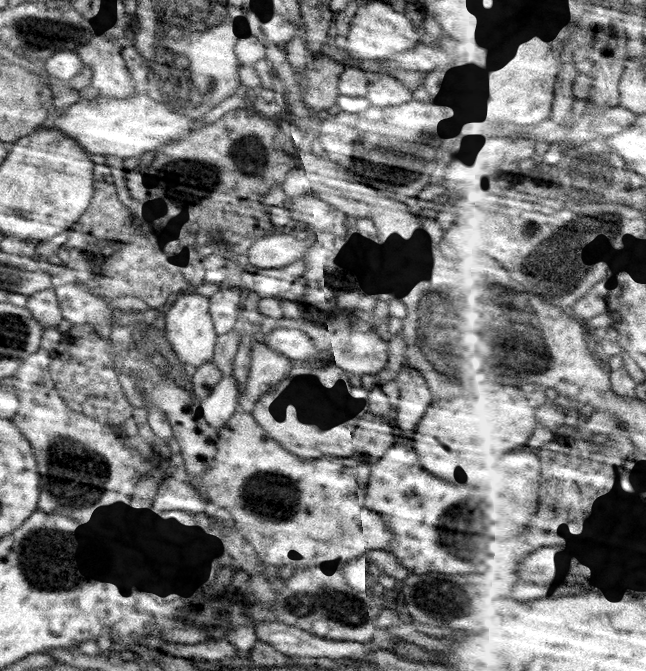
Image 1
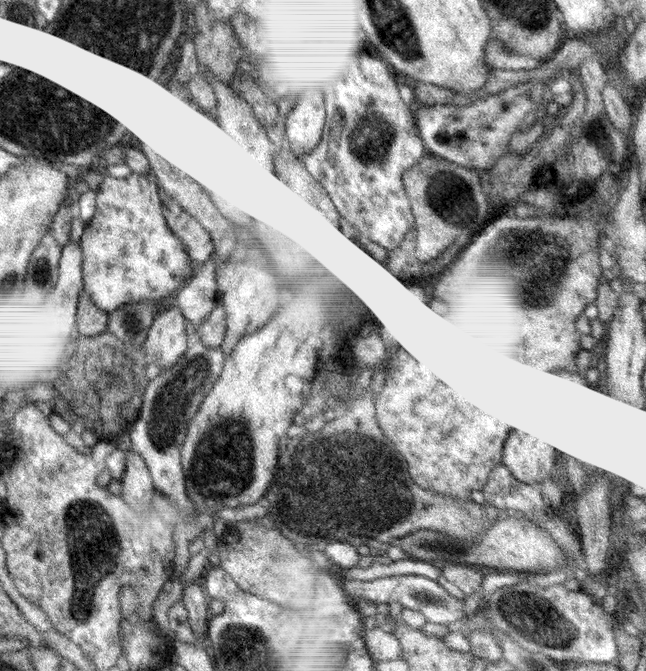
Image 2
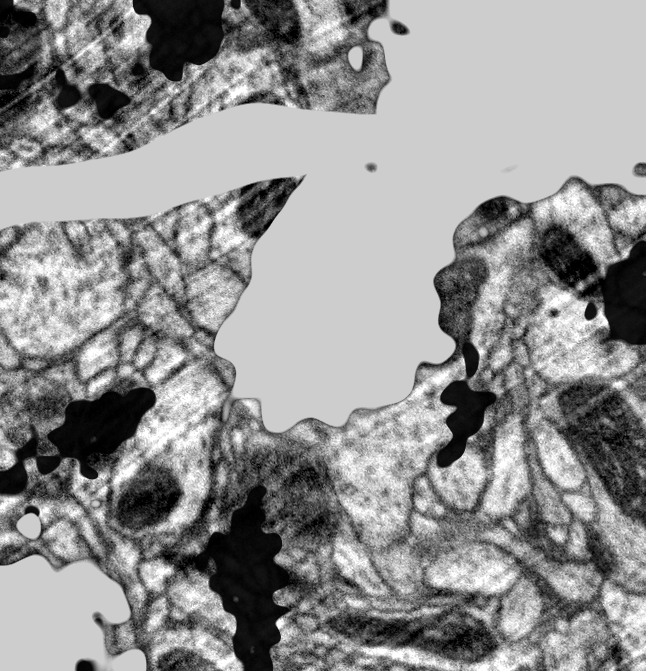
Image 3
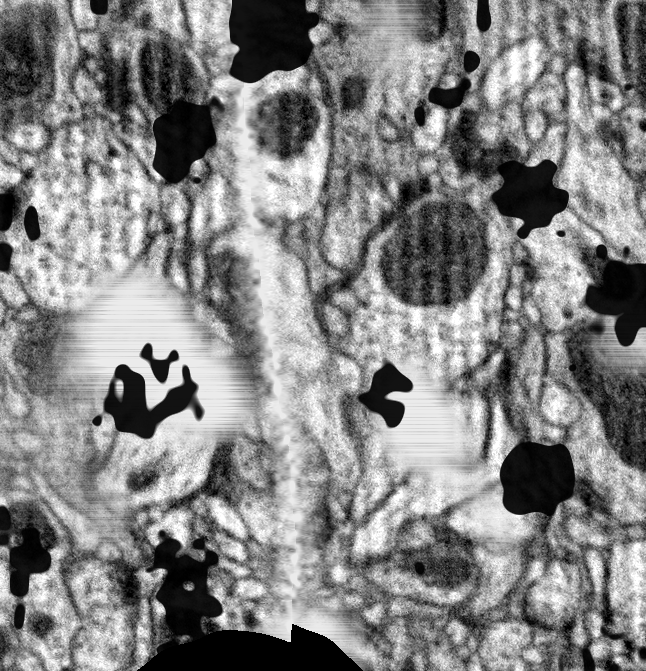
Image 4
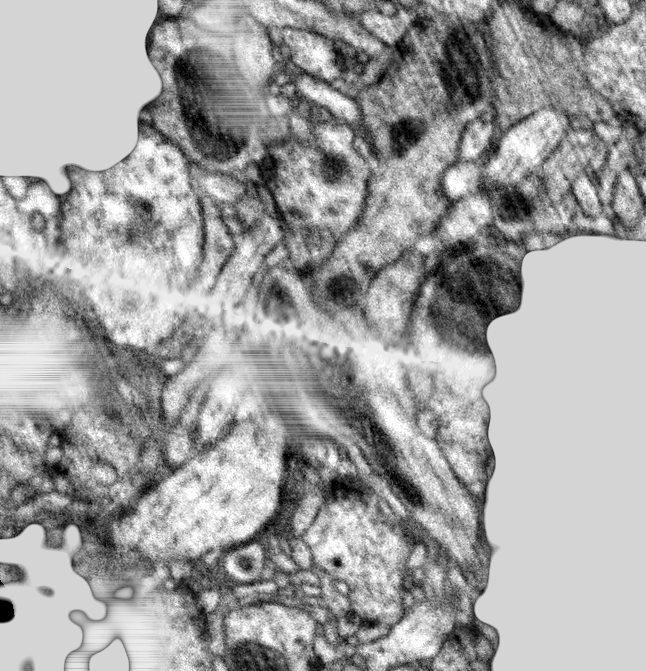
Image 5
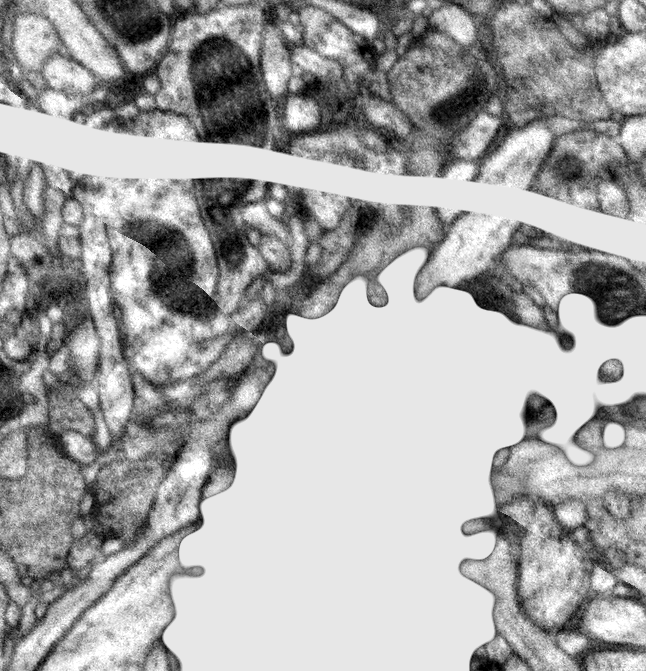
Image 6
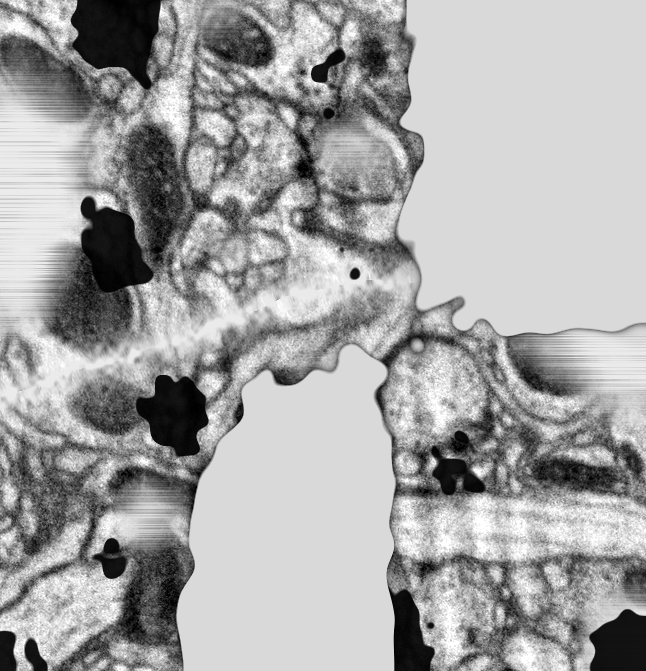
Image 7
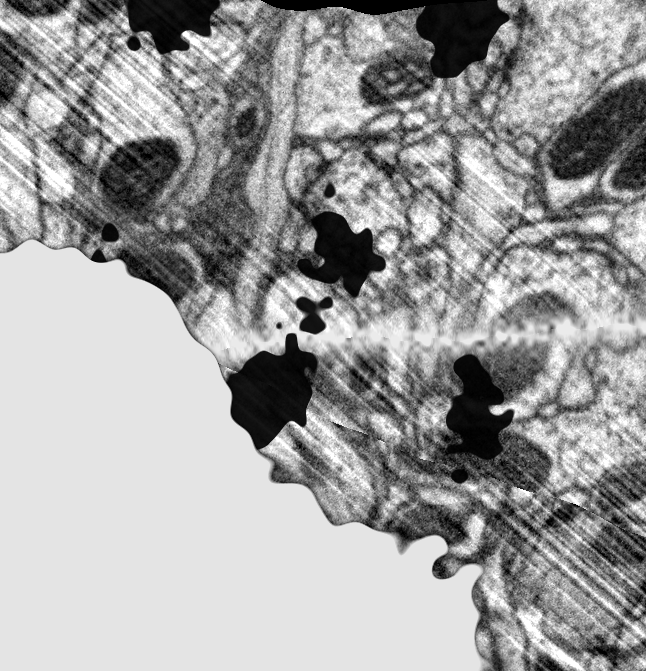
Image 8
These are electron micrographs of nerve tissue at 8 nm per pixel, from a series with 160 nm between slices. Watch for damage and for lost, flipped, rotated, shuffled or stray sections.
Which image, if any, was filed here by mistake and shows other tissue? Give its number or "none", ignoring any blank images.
1

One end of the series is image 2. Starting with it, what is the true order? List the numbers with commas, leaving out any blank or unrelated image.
2, 3, 4, 5, 6, 7, 8

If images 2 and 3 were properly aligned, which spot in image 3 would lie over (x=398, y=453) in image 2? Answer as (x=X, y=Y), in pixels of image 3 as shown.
(x=328, y=459)

